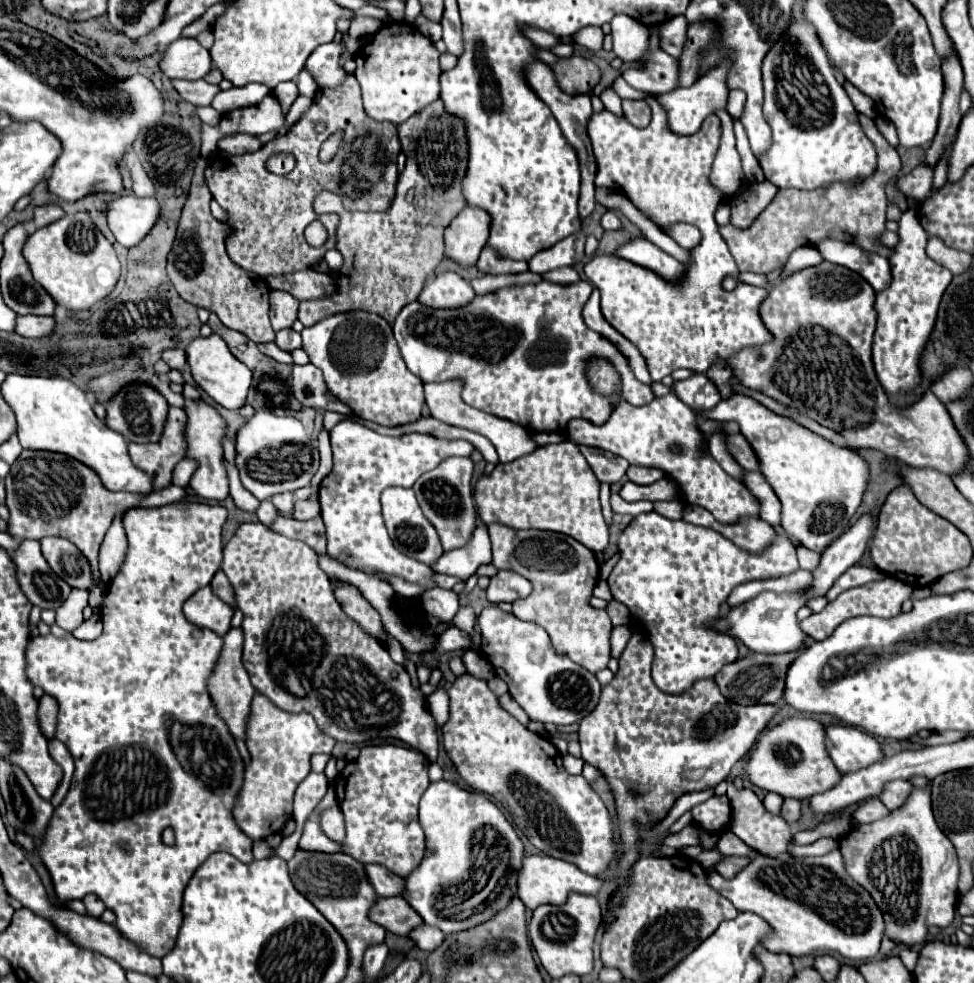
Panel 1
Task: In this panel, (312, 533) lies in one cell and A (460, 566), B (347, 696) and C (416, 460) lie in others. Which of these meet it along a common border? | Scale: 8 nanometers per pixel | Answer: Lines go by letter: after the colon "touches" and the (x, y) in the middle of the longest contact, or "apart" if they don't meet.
A: apart
B: touches (294, 538)
C: touches (325, 532)

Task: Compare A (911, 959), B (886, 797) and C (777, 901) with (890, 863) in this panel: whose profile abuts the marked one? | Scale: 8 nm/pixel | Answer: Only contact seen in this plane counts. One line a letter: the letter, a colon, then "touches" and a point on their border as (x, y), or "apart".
A: touches (909, 946)
B: touches (904, 803)
C: touches (864, 889)

